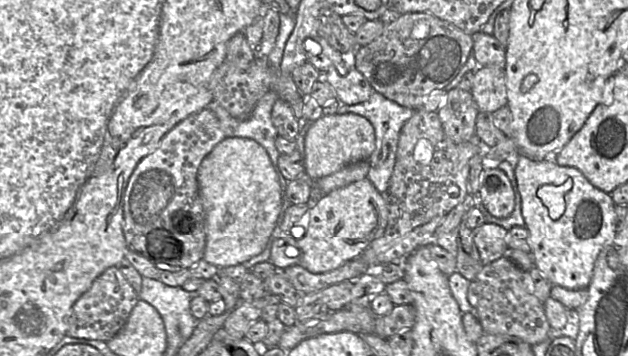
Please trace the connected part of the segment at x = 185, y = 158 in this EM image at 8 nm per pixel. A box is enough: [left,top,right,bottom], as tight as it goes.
[123,108,226,270]

